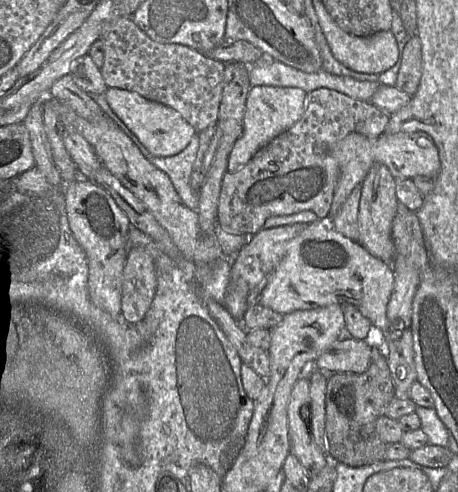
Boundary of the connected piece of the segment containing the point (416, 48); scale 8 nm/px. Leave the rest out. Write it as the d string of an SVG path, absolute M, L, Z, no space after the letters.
M416 35L404 47L395 86L410 96L414 95L420 85L422 68L422 46Z

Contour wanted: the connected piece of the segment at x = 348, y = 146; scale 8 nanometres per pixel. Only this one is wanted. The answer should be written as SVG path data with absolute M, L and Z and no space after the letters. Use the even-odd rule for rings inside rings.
M352 132L331 147L331 155L339 169L338 182L334 191L327 218L332 220L340 211L352 190L361 185L363 179L375 164L384 164L396 180L413 179L416 176L436 177L440 171L440 156L437 146L430 135L425 132L382 133L376 137L367 137Z

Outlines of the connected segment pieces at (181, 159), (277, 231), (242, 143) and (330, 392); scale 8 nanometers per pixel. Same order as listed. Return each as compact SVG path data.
M127 130L126 134L146 159L169 176L183 204L197 211L199 192L196 192L191 186L191 174L199 148L199 134L196 132L181 152L166 157L155 156L150 153L130 130Z
M297 223L274 228L262 227L249 237L248 242L235 255L230 267L229 284L225 294L225 305L234 319L242 322L249 307L258 303L265 282L284 257L289 243L306 226L306 223Z
M251 86L245 101L243 131L229 154L227 172L238 171L259 149L294 125L304 113L306 95L297 87Z
M373 346L371 361L365 372L335 372L328 374L325 393L325 430L328 458L336 463L343 463L350 467L361 467L383 461L386 443L380 439L375 424L380 416L385 415L385 409L394 397L396 397L394 383L391 378L385 352L380 346Z

